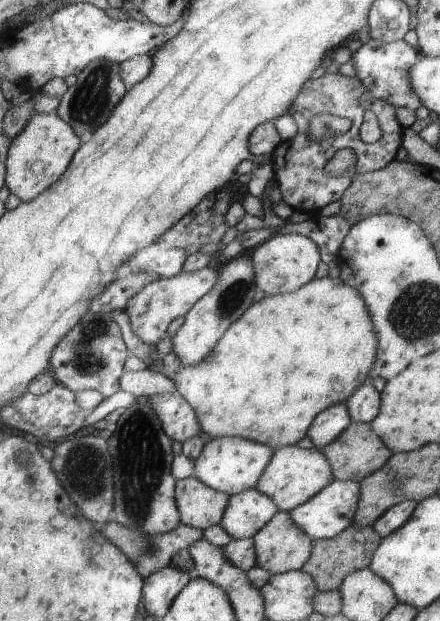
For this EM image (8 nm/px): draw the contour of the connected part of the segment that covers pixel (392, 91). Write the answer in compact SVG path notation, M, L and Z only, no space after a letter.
M413 38L394 42L382 42L378 39L369 39L366 43L351 54L356 76L361 79L363 85L369 89L369 93L377 99L383 99L384 103L391 103L397 108L407 107L417 111L423 106L421 97L413 89L411 71L418 62L419 48Z

